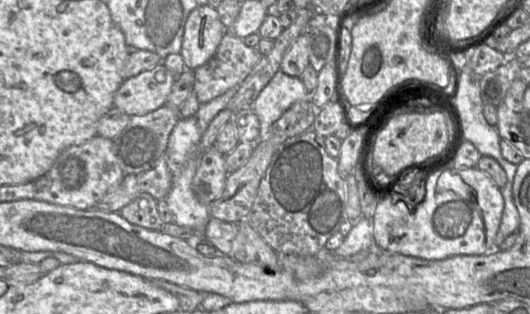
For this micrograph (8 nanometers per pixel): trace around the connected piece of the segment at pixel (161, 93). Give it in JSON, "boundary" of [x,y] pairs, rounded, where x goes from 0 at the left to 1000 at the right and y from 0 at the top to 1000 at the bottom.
{"boundary":[[[302,201],[238,252],[215,303],[215,341],[243,369],[272,366],[311,334],[334,242]]]}

